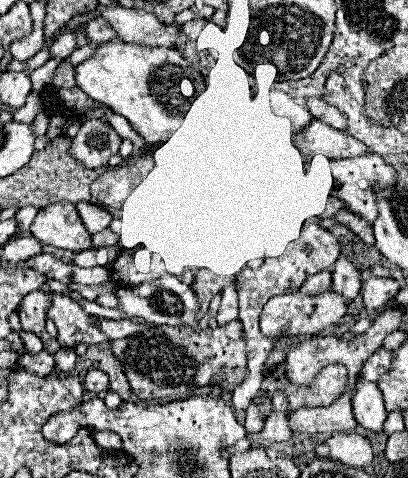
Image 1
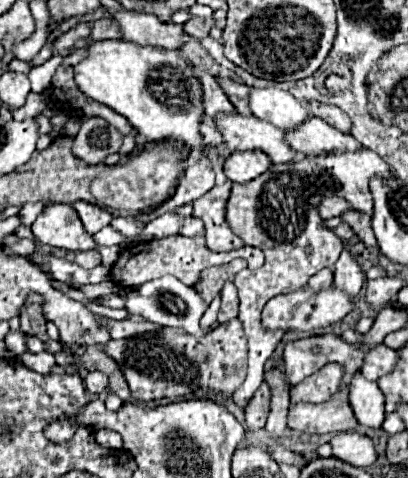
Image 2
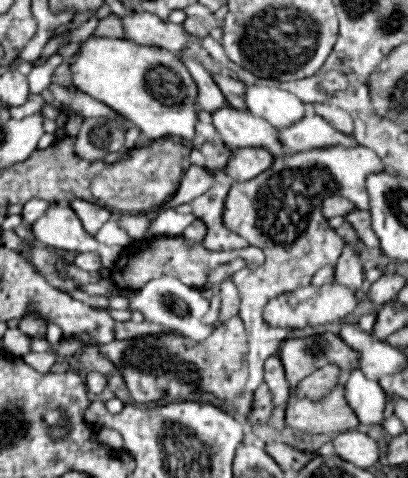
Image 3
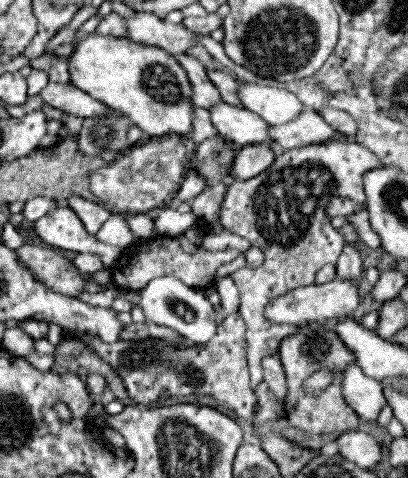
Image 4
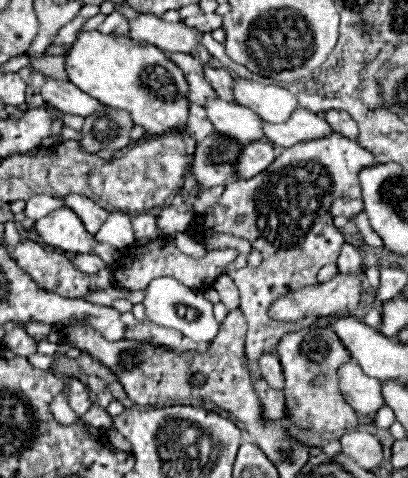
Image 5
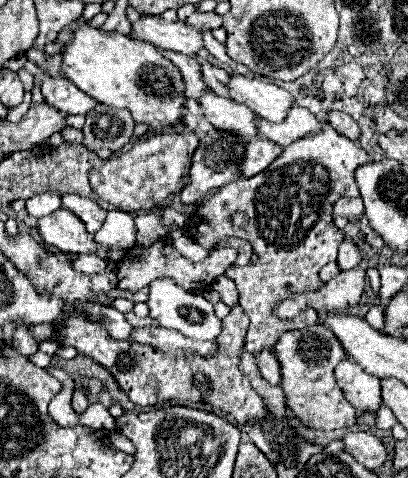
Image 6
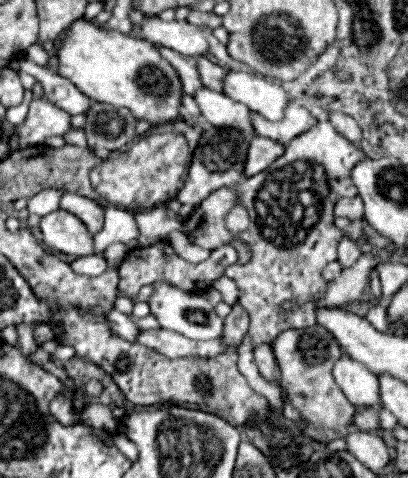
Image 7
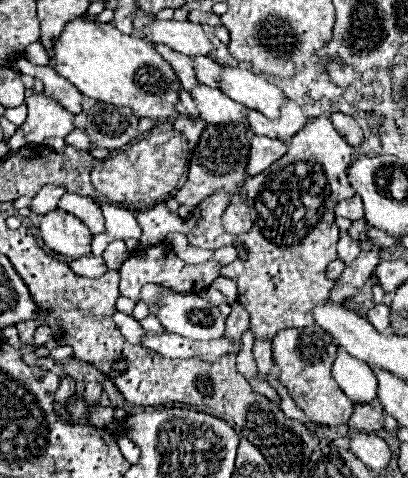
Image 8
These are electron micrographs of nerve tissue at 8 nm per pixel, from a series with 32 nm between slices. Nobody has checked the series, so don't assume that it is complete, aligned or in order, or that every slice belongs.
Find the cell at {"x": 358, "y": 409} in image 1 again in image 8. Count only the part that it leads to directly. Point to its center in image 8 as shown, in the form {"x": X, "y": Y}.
{"x": 356, "y": 380}

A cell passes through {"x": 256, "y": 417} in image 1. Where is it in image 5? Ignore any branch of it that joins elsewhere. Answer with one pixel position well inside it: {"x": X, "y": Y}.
{"x": 273, "y": 404}

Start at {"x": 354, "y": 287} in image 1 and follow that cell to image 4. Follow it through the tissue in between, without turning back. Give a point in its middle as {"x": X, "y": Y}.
{"x": 349, "y": 265}

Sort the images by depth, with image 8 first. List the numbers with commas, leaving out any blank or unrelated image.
8, 7, 6, 5, 4, 3, 2, 1

